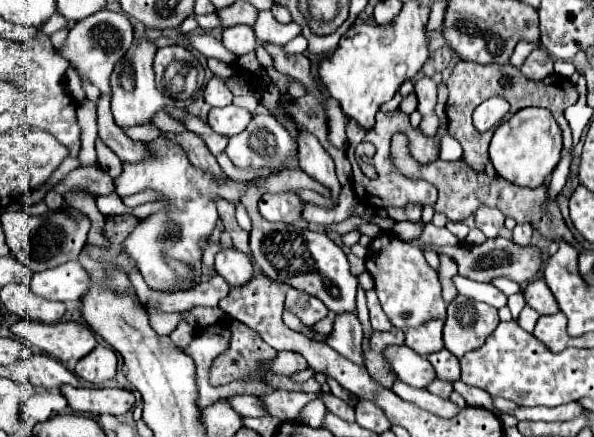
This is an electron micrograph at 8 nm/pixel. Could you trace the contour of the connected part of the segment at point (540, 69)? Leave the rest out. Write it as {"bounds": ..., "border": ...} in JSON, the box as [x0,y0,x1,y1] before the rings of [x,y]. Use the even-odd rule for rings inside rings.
{"bounds":[521,49,553,79],"border":[[[535,49],[523,63],[521,71],[525,73],[525,77],[529,79],[543,79],[547,75],[553,73],[553,59],[547,55],[545,49]]]}

